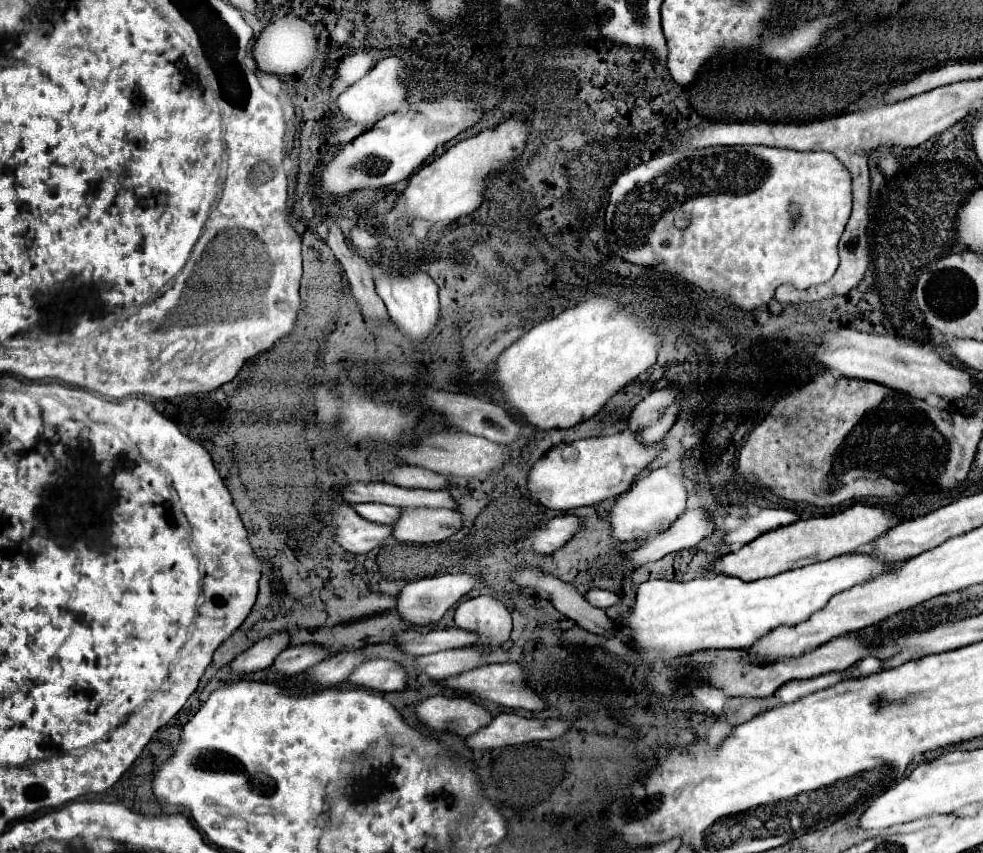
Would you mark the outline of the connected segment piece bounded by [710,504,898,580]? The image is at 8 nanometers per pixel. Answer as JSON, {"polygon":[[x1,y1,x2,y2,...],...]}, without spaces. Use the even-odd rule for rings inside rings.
{"polygon":[[854,504,852,508,834,514,834,516,818,516,808,520,796,520,792,524,780,526,778,530,772,530,768,534,758,536,756,540,744,544,740,550,730,552,726,556,720,556,710,564,710,572,724,574,724,576,736,576,740,580,756,580,766,578,772,574,780,574,784,570,794,570,800,566,816,564,830,560,834,556,842,556,848,552,854,552,868,542,876,540,880,534,884,534,888,528,892,528,898,522,898,518,890,512,884,512,874,506]]}

